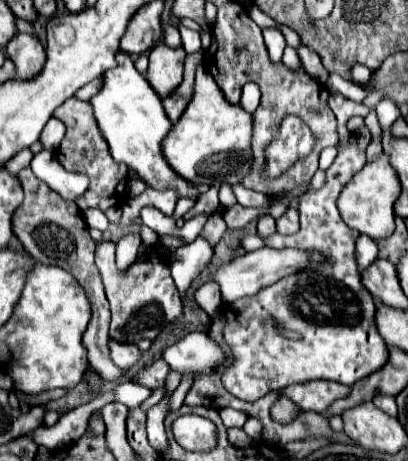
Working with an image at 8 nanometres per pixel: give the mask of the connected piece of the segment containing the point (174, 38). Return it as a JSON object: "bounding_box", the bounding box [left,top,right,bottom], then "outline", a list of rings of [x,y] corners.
{"bounding_box":[163,24,181,46],"outline":[[[165,24],[165,26],[163,26],[163,30],[165,30],[165,44],[167,44],[167,46],[181,46],[179,30],[177,30],[175,26]]]}

